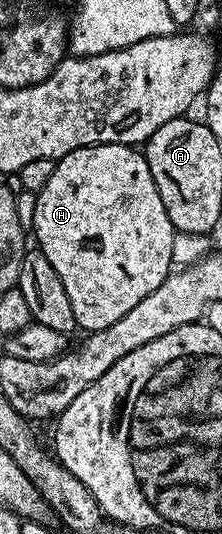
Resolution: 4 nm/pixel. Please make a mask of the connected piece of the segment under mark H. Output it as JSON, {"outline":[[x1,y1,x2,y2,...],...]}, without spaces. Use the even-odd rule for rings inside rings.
{"outline":[[99,143,96,147,79,147,73,153,69,153,64,159,58,160,53,169,53,173,48,177,48,183,39,191,36,197,35,223,33,234,37,242,38,250,49,257,49,265,57,269,57,277,61,277,61,285,65,285,65,294,69,297,69,305,73,305,73,317,75,318,76,328,90,333,109,329,113,321,121,321,137,301,145,301,161,281,170,275,173,270,171,258,173,257,173,237,176,229,169,221,169,213,165,213,165,205,161,205,161,193,157,193,157,185,153,181,153,173,147,164,147,156,142,150,126,143]]}

